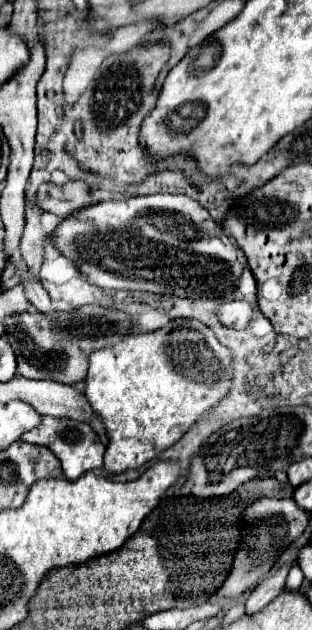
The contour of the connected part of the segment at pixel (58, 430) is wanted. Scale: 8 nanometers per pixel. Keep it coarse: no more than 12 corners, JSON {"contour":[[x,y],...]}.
{"contour":[[60,417],[22,433],[62,461],[66,479],[102,467],[102,441],[86,423]]}

